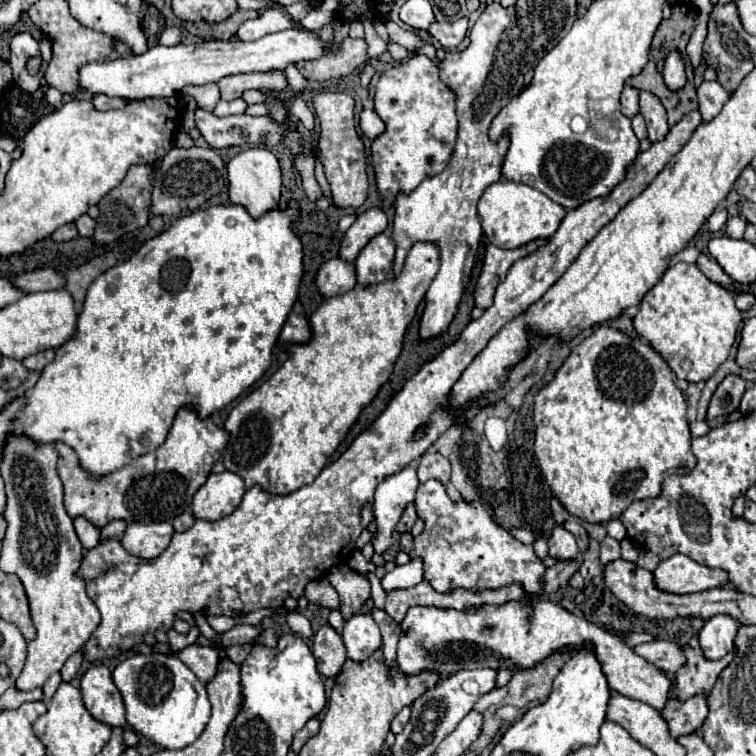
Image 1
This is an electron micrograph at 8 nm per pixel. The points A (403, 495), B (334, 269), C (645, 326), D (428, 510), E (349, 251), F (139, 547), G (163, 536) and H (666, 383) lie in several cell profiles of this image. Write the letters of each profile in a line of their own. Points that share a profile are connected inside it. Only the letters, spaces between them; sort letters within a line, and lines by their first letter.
A
B
C
D
E
F G
H

